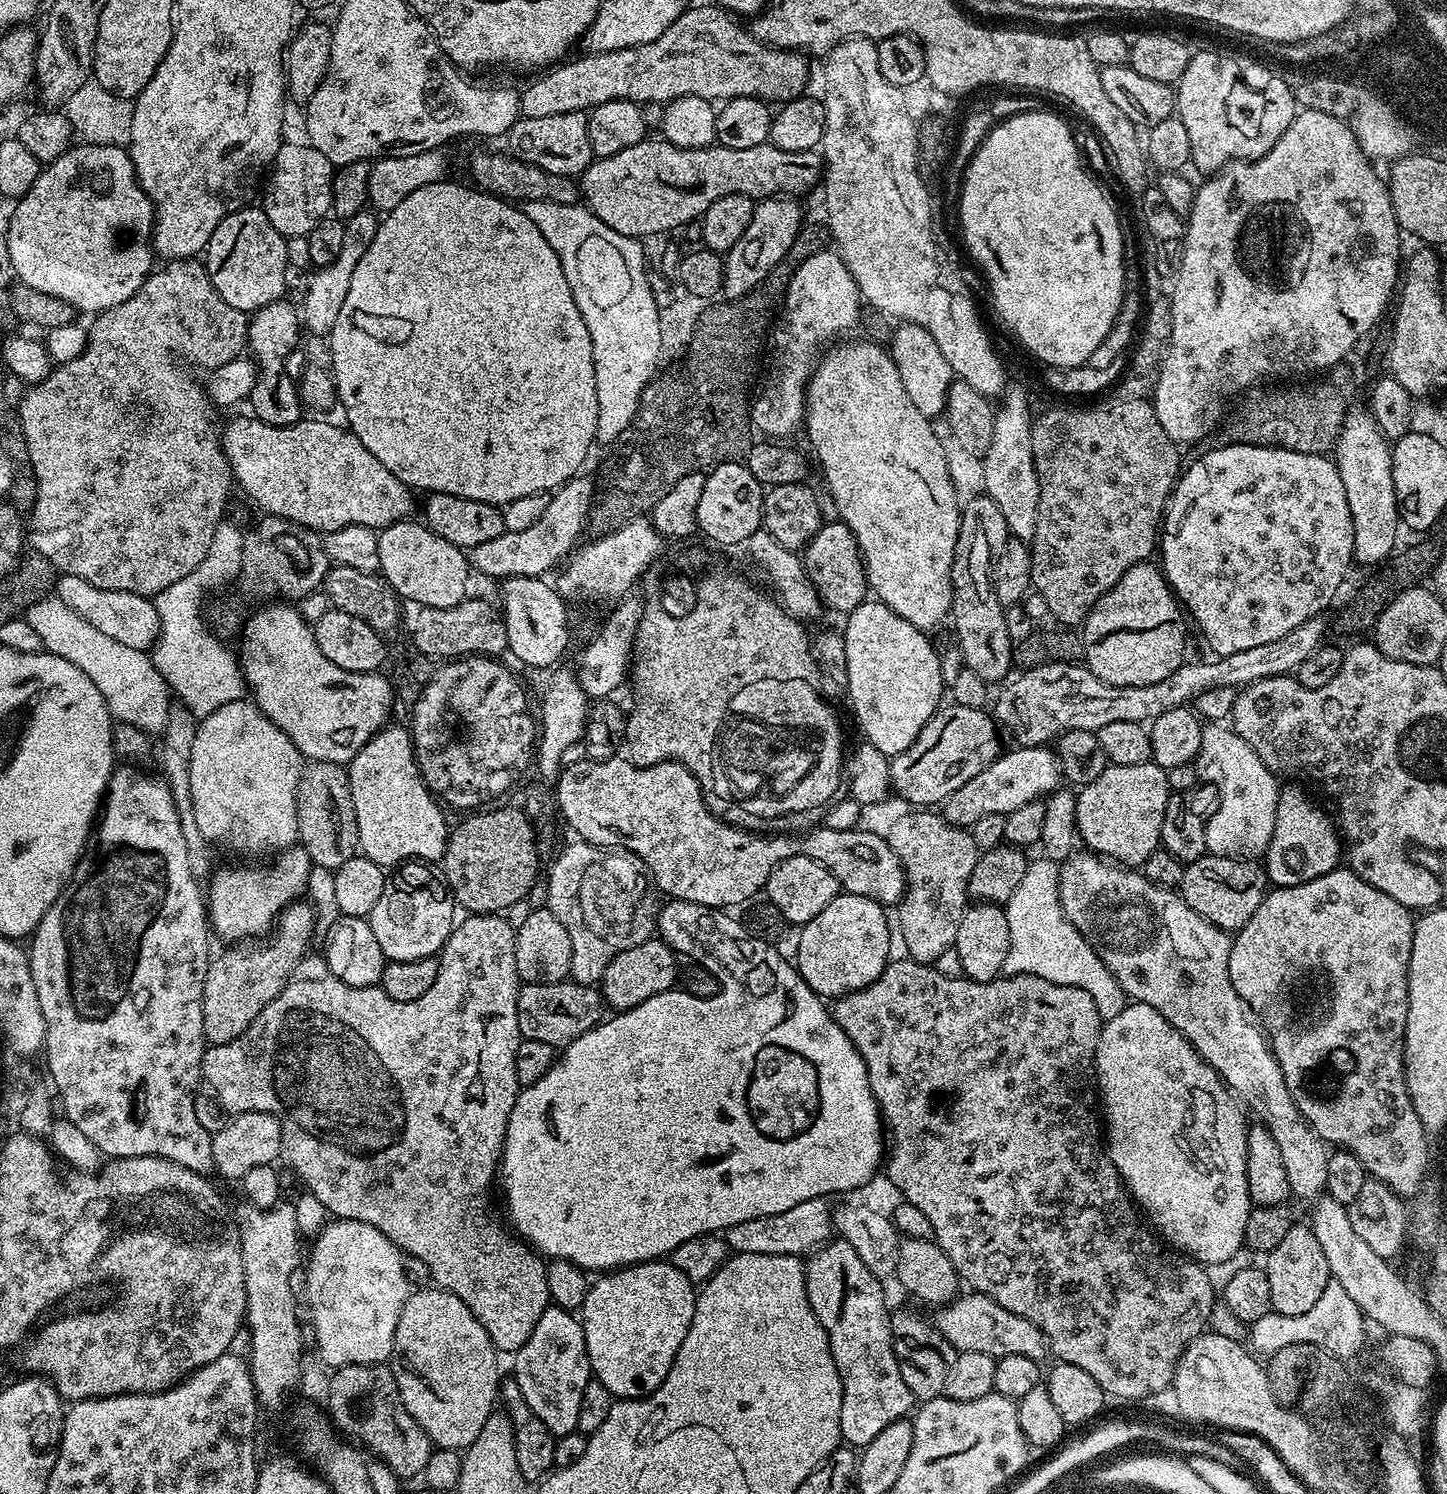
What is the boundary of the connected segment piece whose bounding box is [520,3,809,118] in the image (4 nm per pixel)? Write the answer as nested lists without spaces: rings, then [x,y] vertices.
[[[712,4],[689,6],[681,16],[654,42],[642,46],[630,46],[626,50],[588,52],[577,60],[569,59],[555,66],[528,84],[520,92],[520,115],[523,118],[550,118],[550,114],[589,113],[602,106],[602,102],[633,100],[641,106],[646,104],[665,105],[669,100],[683,96],[697,96],[703,100],[723,102],[739,96],[756,96],[765,102],[785,102],[805,95],[808,84],[808,60],[805,53],[792,52],[788,48],[771,48],[761,40],[753,38],[751,31],[744,28],[733,13]]]

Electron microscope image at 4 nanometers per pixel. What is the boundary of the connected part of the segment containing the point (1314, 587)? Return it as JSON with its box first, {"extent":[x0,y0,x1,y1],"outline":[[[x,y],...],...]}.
{"extent":[1158,444,1354,656],"outline":[[[1226,444],[1215,446],[1205,456],[1200,456],[1192,465],[1183,469],[1177,479],[1170,497],[1166,515],[1162,521],[1162,531],[1158,536],[1158,556],[1164,559],[1162,571],[1169,588],[1177,601],[1186,609],[1187,615],[1196,619],[1204,640],[1213,648],[1216,656],[1238,654],[1238,650],[1250,650],[1254,646],[1263,646],[1265,642],[1278,642],[1285,634],[1290,634],[1294,626],[1302,622],[1317,619],[1323,608],[1332,604],[1336,591],[1344,584],[1344,575],[1348,567],[1353,567],[1354,522],[1350,518],[1350,502],[1346,502],[1346,490],[1342,478],[1336,469],[1335,459],[1321,454],[1302,454],[1285,448],[1263,448],[1245,444]]]}

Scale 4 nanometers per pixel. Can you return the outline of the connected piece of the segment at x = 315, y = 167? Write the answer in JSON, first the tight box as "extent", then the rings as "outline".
{"extent":[260,142,335,238],"outline":[[[284,142],[278,150],[278,154],[272,160],[272,163],[267,171],[262,192],[264,194],[260,207],[266,214],[266,218],[270,220],[270,224],[274,226],[279,233],[282,233],[285,238],[291,236],[305,236],[308,234],[318,221],[325,219],[332,207],[332,184],[335,176],[335,167],[329,159],[326,158],[321,151],[318,151],[312,145],[298,146],[297,144]]]}

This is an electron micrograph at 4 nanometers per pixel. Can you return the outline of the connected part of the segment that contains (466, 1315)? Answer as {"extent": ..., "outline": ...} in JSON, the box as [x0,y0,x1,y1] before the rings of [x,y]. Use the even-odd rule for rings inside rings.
{"extent":[390,1286,502,1450],"outline":[[[427,1286],[409,1291],[406,1306],[398,1314],[398,1330],[394,1330],[394,1346],[390,1357],[390,1367],[398,1382],[398,1394],[406,1410],[422,1426],[424,1433],[432,1440],[436,1448],[454,1448],[463,1450],[478,1438],[486,1418],[498,1404],[498,1389],[502,1383],[500,1364],[496,1347],[490,1342],[490,1334],[470,1314],[466,1302],[453,1292],[444,1288]]]}

